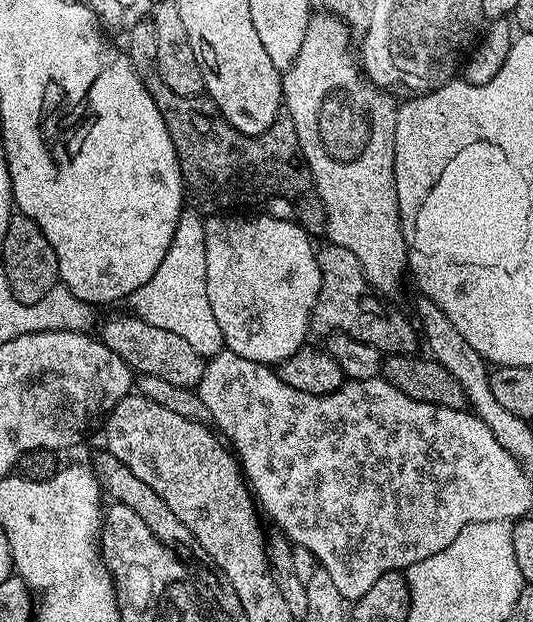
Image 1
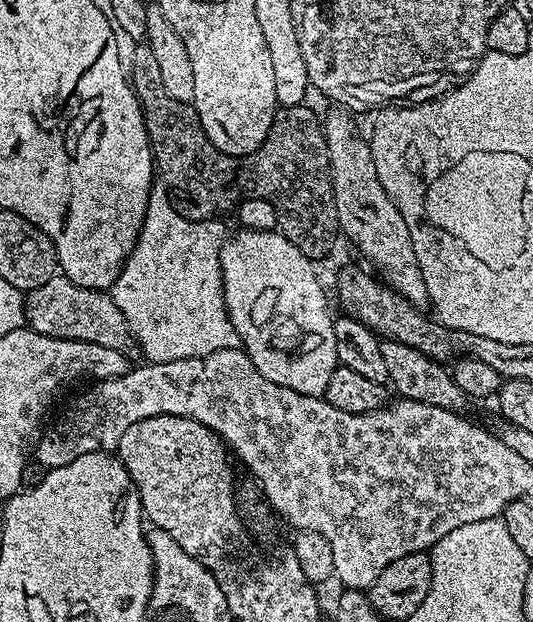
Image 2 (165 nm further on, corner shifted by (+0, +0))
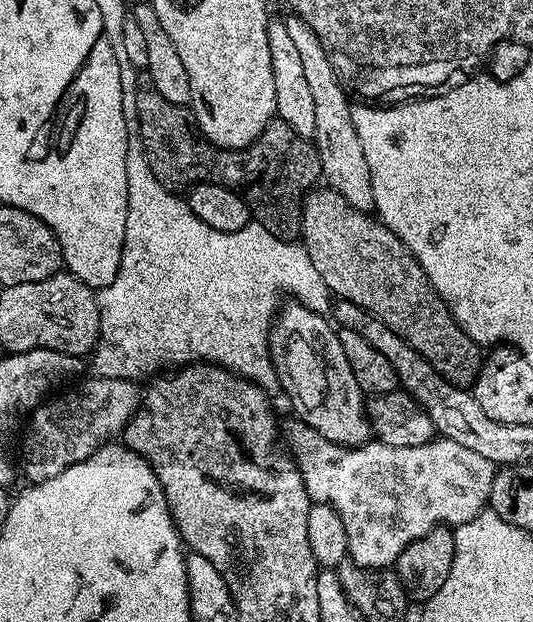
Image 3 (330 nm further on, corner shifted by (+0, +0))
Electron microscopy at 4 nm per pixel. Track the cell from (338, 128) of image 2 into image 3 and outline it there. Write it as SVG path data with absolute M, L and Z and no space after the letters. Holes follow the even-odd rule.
M292 14L289 17L284 20L286 34L290 34L294 46L298 46L302 70L306 74L306 82L310 82L310 95L314 97L314 143L320 154L323 179L327 187L342 194L342 198L346 198L352 208L371 213L376 207L374 186L370 186L370 168L366 166L362 144L358 142L358 130L354 130L353 109L348 108L349 93L336 79L336 72L330 66L328 55L318 37L299 16Z

